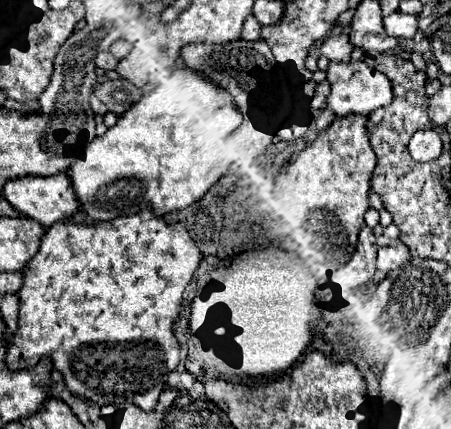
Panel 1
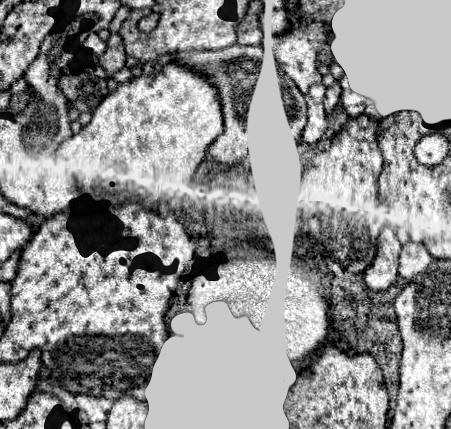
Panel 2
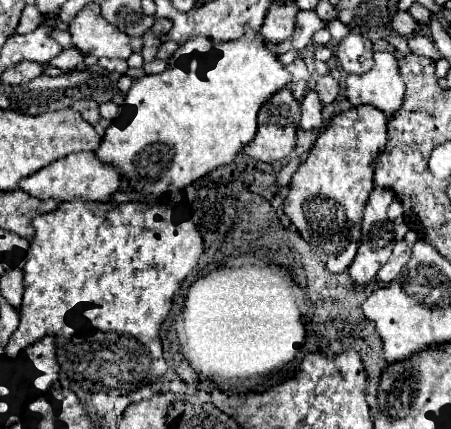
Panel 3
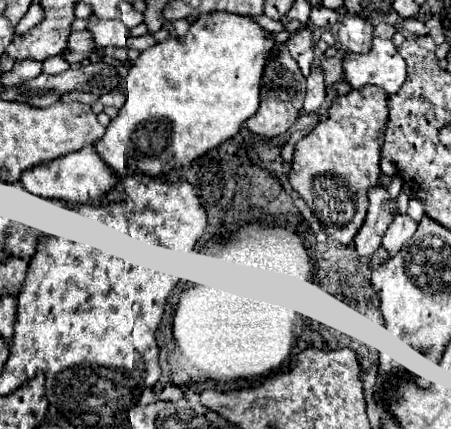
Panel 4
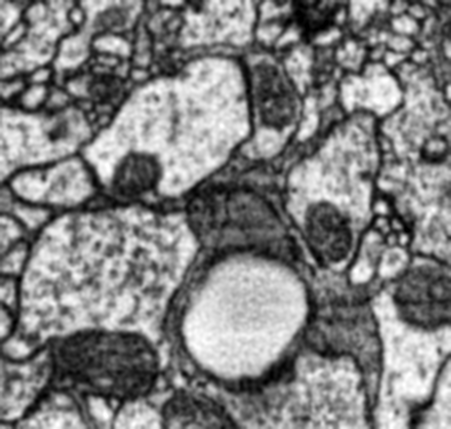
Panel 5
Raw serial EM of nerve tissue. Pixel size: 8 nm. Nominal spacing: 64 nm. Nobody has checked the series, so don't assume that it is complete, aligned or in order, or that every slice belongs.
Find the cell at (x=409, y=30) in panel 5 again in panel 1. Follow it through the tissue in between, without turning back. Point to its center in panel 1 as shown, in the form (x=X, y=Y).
(x=399, y=25)

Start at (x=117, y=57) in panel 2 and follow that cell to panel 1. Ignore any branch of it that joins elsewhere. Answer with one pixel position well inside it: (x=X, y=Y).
(x=137, y=66)

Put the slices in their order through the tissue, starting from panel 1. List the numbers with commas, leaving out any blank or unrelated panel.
1, 2, 5, 4, 3

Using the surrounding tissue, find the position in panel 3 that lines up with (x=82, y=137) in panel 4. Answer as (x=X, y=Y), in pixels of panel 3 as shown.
(x=75, y=144)

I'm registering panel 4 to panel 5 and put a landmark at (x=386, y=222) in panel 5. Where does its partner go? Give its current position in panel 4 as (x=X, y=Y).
(x=393, y=191)

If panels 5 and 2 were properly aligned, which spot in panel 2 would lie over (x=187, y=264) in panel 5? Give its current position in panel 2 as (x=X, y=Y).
(x=184, y=265)

